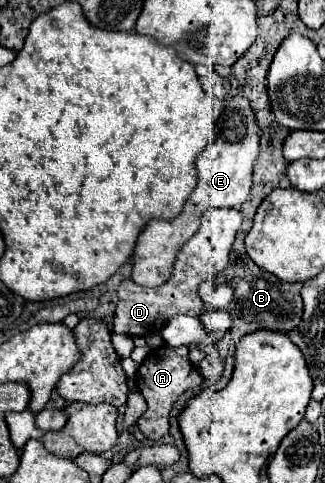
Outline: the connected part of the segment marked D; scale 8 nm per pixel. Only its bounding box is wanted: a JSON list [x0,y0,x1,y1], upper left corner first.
[114,208,242,336]

